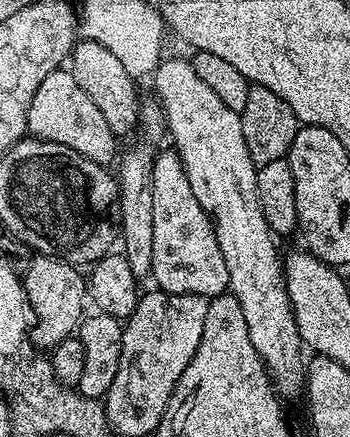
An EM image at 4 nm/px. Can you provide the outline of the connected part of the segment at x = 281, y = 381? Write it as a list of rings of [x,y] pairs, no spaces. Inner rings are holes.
[[[163,59],[152,73],[153,80],[153,95],[161,104],[166,117],[166,132],[170,140],[174,139],[173,151],[182,159],[182,165],[188,174],[188,186],[192,186],[196,202],[204,206],[214,223],[216,242],[220,242],[220,254],[224,254],[224,266],[228,266],[228,292],[240,302],[240,310],[244,310],[244,320],[248,322],[248,336],[252,338],[252,346],[256,346],[256,352],[266,363],[266,372],[273,380],[279,397],[287,398],[286,396],[294,396],[297,392],[299,395],[306,382],[308,364],[305,359],[302,361],[304,345],[288,298],[284,256],[283,253],[278,253],[279,241],[275,233],[270,231],[268,222],[264,222],[264,210],[260,210],[258,168],[248,154],[248,146],[244,142],[242,117],[236,110],[228,110],[228,106],[224,106],[224,101],[201,80],[200,74],[196,74],[189,59]]]

